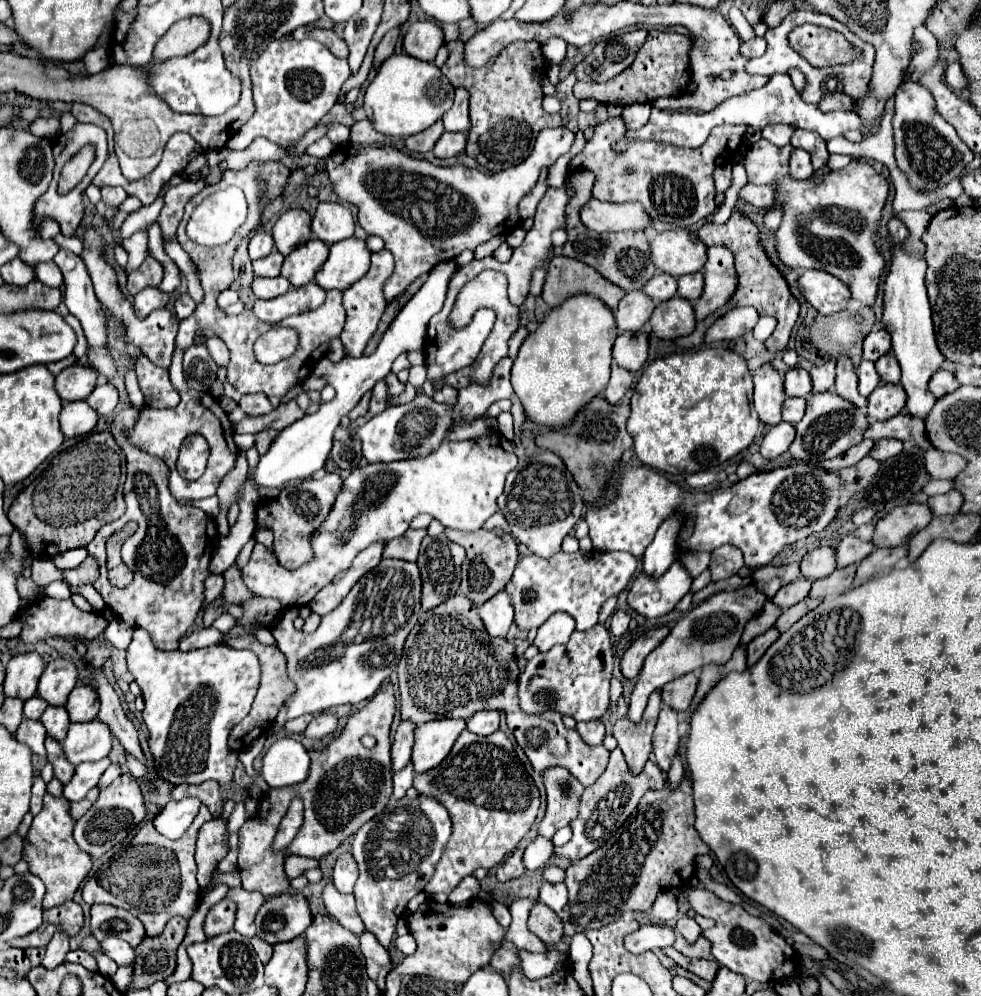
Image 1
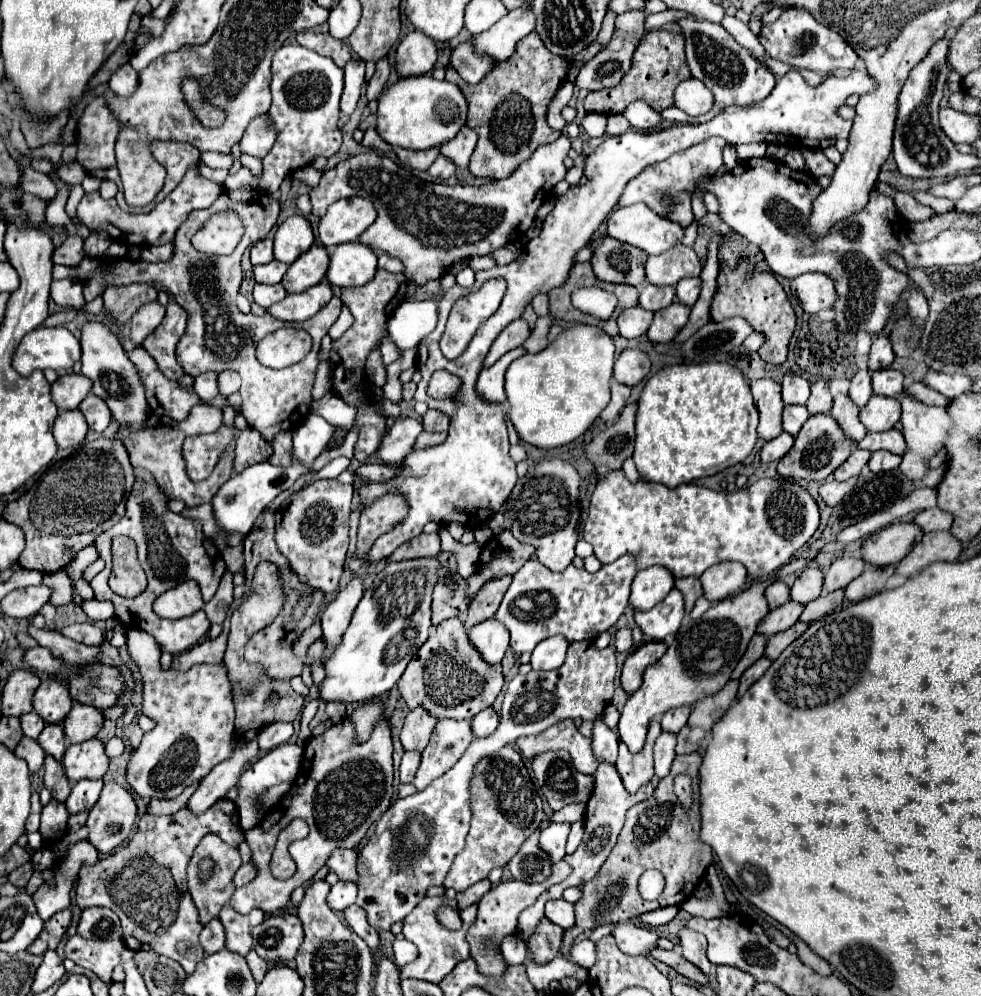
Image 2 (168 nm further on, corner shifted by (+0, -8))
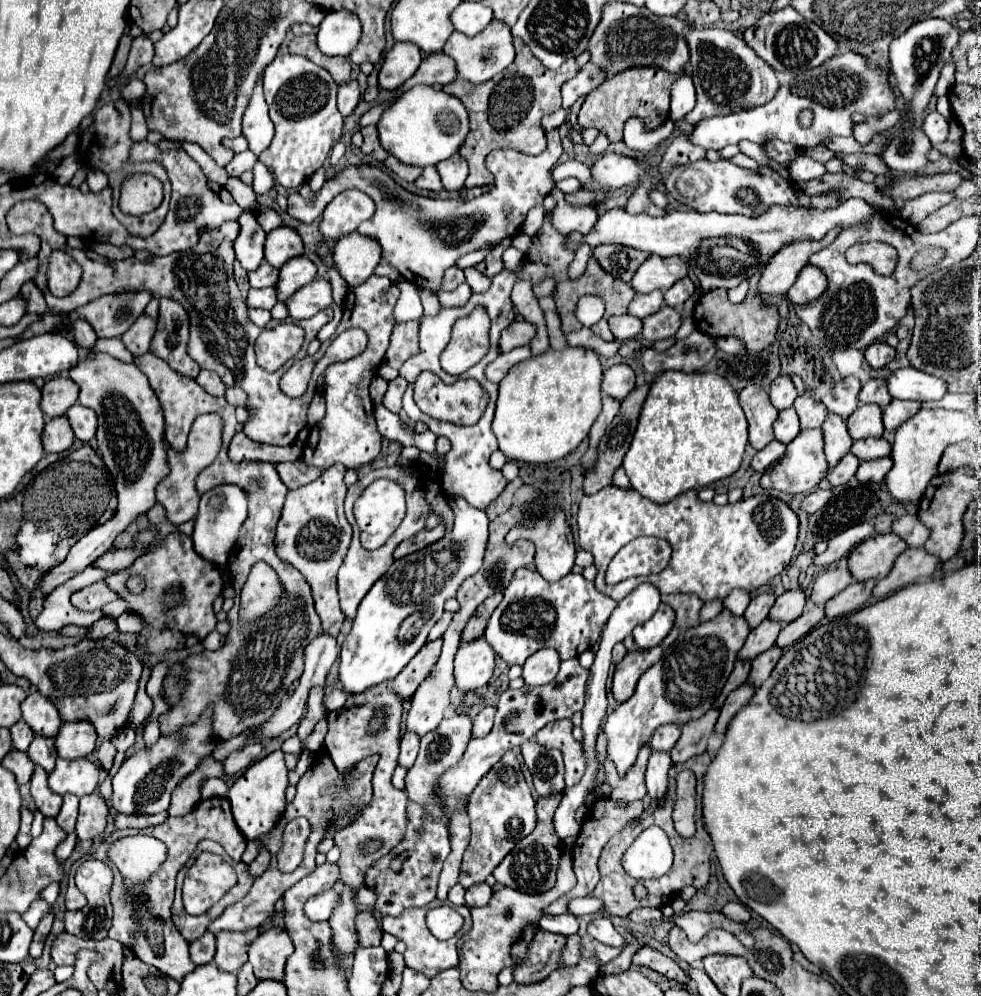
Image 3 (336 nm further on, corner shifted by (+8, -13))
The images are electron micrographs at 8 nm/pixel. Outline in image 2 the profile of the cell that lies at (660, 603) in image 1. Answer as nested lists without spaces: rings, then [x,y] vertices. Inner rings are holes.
[[[672,588],[670,594],[648,612],[640,610],[634,612],[636,624],[652,640],[664,640],[664,636],[674,634],[680,628],[682,618],[684,618],[684,596],[678,588]]]

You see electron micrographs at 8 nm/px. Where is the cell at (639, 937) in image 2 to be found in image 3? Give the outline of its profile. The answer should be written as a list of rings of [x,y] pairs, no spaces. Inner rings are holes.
[[[598,915],[594,917],[590,923],[588,923],[588,933],[598,939],[600,943],[606,943],[606,945],[618,945],[618,947],[624,947],[624,937],[614,929],[614,923],[610,917],[606,915]]]

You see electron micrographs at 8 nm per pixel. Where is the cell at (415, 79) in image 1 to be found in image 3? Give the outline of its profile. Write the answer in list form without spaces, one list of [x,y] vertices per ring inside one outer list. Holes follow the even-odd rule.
[[[412,87],[402,97],[398,97],[392,107],[388,107],[378,123],[378,135],[382,147],[394,155],[398,161],[416,167],[438,165],[440,161],[452,157],[464,137],[468,135],[468,111],[456,97],[436,91],[434,87]]]

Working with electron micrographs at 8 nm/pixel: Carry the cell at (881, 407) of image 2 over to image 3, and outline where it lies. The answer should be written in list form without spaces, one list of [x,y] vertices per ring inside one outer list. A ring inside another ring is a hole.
[[[860,405],[848,417],[848,433],[854,441],[868,439],[868,437],[882,437],[882,409],[878,405]]]

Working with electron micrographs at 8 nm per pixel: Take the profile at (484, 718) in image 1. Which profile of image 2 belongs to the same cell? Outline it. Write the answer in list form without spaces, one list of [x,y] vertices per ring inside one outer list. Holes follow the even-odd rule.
[[[486,708],[472,720],[472,734],[476,738],[484,738],[490,736],[496,730],[496,726],[498,726],[498,714],[494,712],[494,708]]]

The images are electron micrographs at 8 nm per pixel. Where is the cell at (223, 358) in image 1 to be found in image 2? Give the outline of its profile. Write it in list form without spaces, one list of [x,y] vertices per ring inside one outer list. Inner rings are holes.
[[[224,370],[224,372],[218,374],[218,390],[220,390],[220,394],[230,396],[230,394],[238,392],[238,388],[240,388],[240,376],[236,372]]]

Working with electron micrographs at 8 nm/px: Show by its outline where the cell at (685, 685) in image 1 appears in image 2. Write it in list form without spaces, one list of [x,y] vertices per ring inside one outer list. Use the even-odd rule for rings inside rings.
[[[680,706],[680,708],[672,708],[662,716],[662,730],[668,732],[680,732],[684,728],[684,724],[688,722],[690,716],[690,706]]]

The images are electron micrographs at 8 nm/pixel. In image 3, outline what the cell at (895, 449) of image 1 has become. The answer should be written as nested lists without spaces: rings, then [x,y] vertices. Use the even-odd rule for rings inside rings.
[[[890,457],[864,461],[864,463],[860,463],[860,467],[856,471],[856,479],[860,483],[878,483],[878,481],[882,481],[886,477],[890,467],[892,467],[892,459]]]

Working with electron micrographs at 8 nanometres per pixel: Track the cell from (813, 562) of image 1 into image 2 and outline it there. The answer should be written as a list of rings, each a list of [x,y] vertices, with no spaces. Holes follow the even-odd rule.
[[[808,566],[790,588],[790,598],[800,604],[808,604],[816,596],[822,594],[824,584],[824,572],[818,566]]]

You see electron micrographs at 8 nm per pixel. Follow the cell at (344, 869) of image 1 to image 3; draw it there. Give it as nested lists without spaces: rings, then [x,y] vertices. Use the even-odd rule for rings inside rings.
[[[328,889],[324,893],[318,893],[314,897],[310,897],[304,905],[304,915],[310,921],[328,921],[332,915],[332,909],[336,907],[338,901],[338,893],[334,889]]]

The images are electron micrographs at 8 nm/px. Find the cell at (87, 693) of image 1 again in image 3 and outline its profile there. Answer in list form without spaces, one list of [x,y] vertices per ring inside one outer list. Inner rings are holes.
[[[78,721],[78,723],[64,723],[58,737],[56,737],[56,751],[62,759],[80,759],[88,757],[96,747],[96,729],[92,723]]]

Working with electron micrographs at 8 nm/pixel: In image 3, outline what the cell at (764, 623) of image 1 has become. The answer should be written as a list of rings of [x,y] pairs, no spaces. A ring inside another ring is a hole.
[[[736,661],[734,671],[732,671],[732,675],[728,677],[728,681],[726,681],[726,685],[724,685],[724,689],[722,689],[722,693],[720,693],[718,701],[716,701],[716,709],[722,707],[724,699],[730,695],[730,691],[734,691],[734,689],[738,689],[740,685],[746,683],[748,673],[750,673],[750,661]]]

